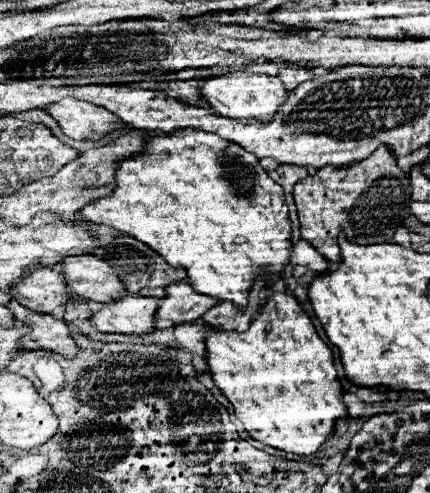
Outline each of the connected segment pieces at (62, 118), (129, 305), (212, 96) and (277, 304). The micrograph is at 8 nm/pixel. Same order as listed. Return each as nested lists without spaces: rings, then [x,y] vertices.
[[[61,99],[47,107],[47,113],[59,123],[71,139],[101,139],[121,125],[121,121],[103,107],[95,107],[81,99]]]
[[[125,295],[103,303],[103,309],[89,317],[89,323],[97,331],[109,333],[149,333],[155,329],[155,309],[159,307],[157,297]]]
[[[227,69],[221,75],[209,77],[201,81],[201,97],[219,113],[233,119],[259,119],[259,121],[271,121],[273,113],[281,107],[285,101],[285,87],[279,81],[279,77],[273,75],[261,75],[261,73],[249,73],[243,69]]]
[[[269,289],[265,303],[259,309],[259,315],[243,333],[223,331],[215,327],[211,329],[211,325],[203,325],[203,333],[211,377],[221,393],[235,407],[235,415],[241,421],[243,429],[249,433],[249,437],[281,451],[311,455],[325,443],[337,419],[347,415],[343,403],[343,389],[335,373],[331,349],[321,341],[309,315],[299,307],[293,295]]]

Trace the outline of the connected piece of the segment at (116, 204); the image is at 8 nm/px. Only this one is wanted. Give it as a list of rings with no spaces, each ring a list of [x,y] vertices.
[[[177,129],[167,135],[147,133],[143,151],[117,163],[111,195],[83,207],[79,217],[83,221],[109,225],[143,241],[171,267],[185,267],[187,283],[191,283],[195,291],[219,301],[231,301],[237,307],[247,307],[247,293],[259,277],[259,267],[265,265],[269,277],[273,277],[289,265],[291,225],[281,185],[267,175],[255,155],[215,133],[193,129]]]

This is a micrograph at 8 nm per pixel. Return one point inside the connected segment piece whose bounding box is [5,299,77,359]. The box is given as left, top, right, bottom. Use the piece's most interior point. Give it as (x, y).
(49, 333)

